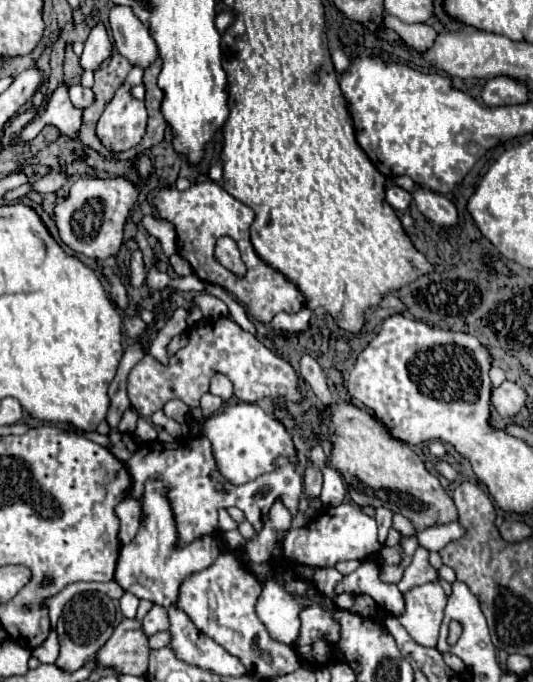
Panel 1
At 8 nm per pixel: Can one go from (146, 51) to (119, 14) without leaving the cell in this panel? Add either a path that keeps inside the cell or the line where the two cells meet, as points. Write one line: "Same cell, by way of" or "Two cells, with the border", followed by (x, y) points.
Same cell, by way of (146, 46)

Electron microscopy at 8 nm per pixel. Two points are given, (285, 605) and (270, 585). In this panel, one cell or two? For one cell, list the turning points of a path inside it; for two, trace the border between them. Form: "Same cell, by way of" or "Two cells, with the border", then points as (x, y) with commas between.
Same cell, by way of (284, 605)

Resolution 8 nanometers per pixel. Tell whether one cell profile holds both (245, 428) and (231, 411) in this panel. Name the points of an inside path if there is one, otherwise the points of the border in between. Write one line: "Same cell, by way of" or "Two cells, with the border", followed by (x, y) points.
Same cell, by way of (245, 415)

